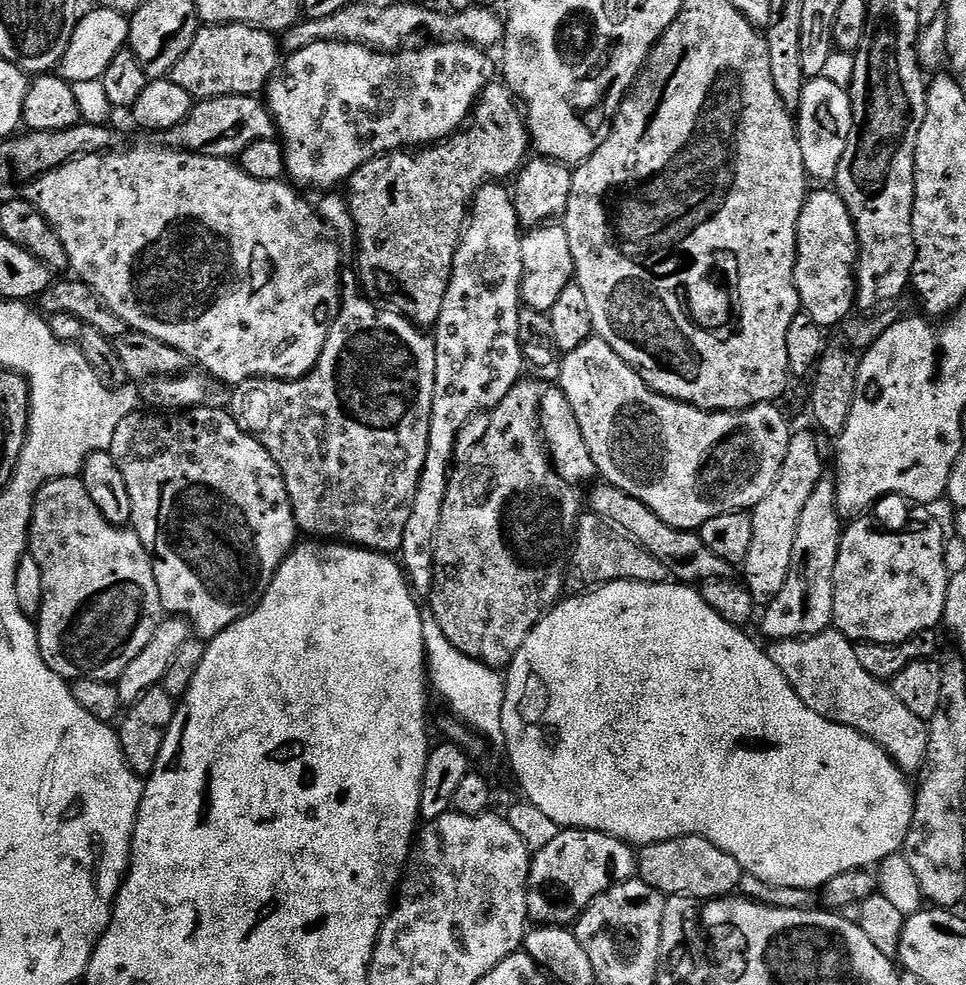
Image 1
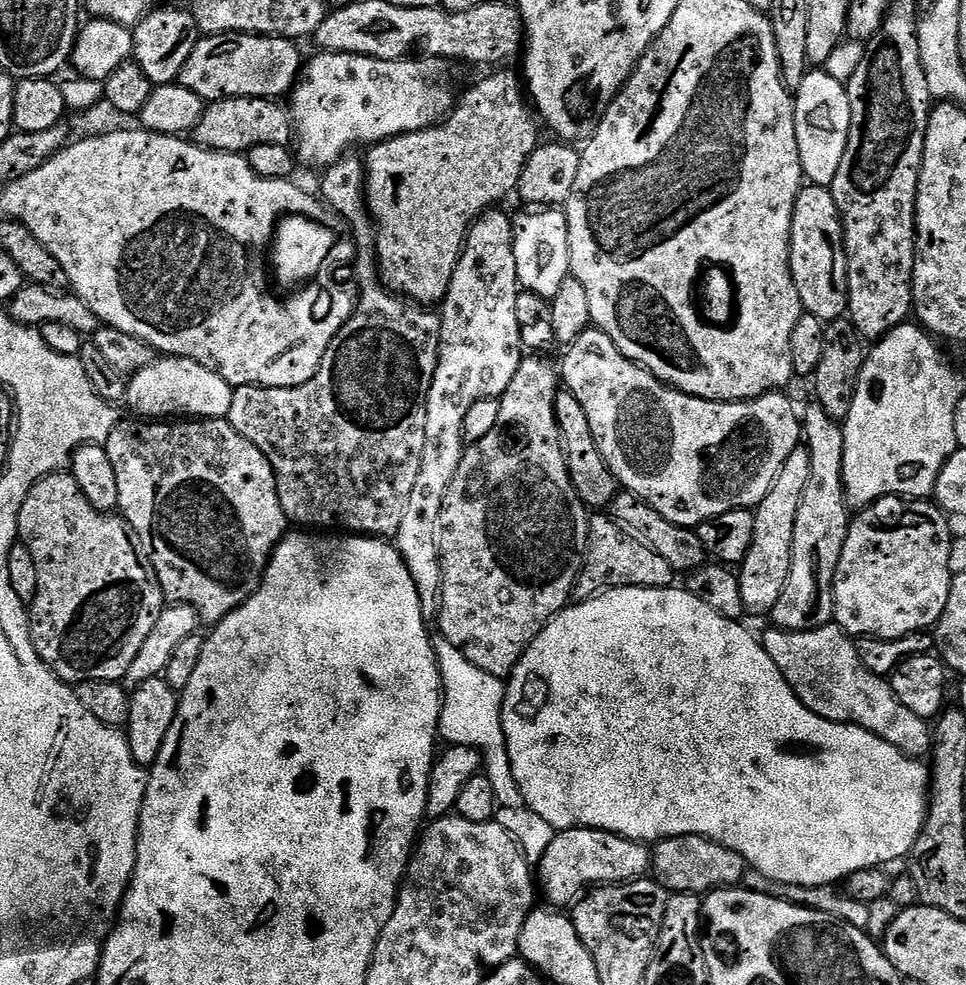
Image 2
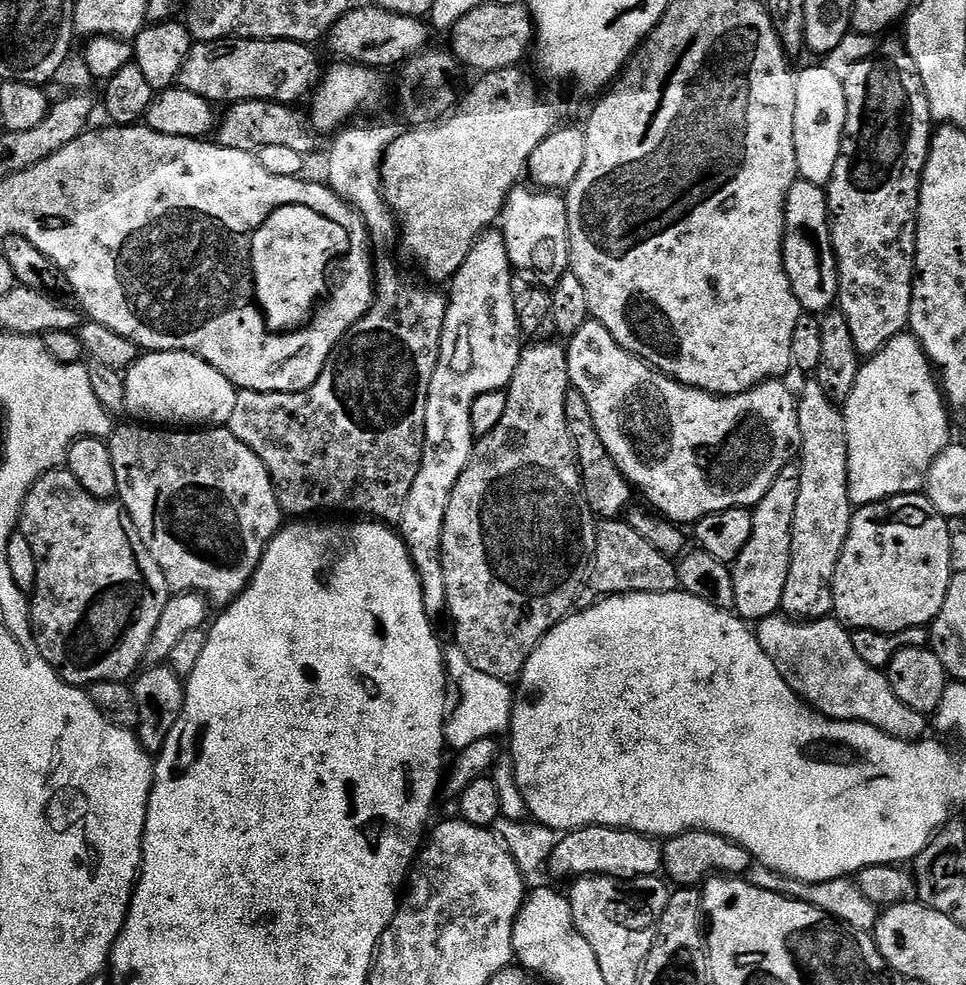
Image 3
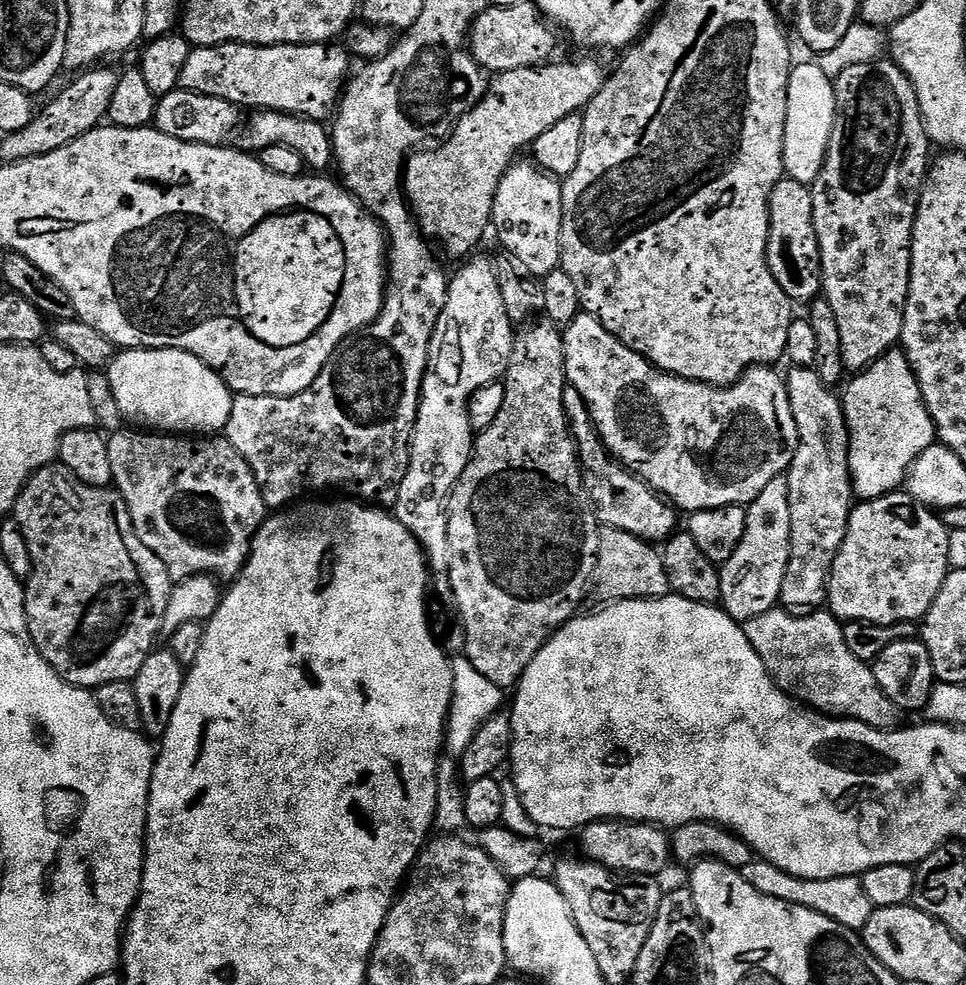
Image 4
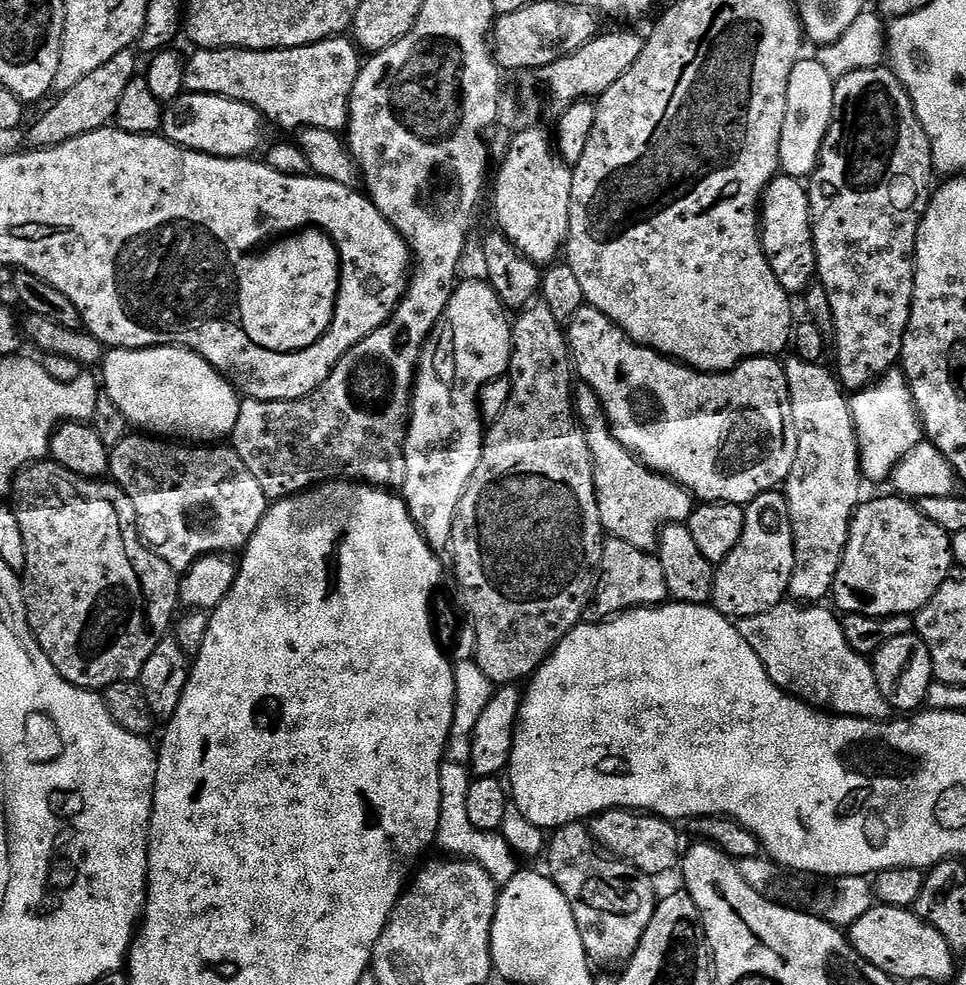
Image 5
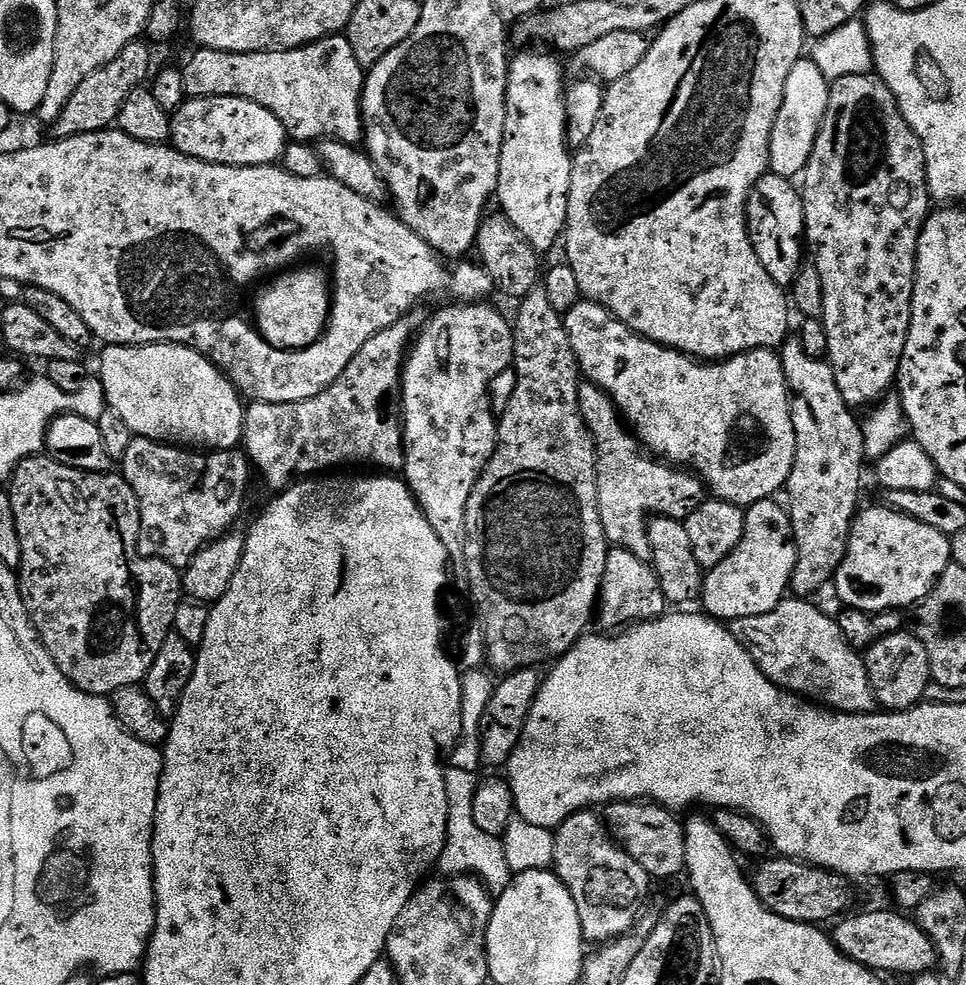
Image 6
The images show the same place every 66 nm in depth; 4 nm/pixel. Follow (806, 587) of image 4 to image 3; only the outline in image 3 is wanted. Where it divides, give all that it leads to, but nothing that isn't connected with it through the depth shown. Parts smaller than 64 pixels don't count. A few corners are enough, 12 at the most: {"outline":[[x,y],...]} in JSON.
{"outline":[[809,382],[796,402],[798,506],[780,612],[833,615],[848,537],[843,411]]}

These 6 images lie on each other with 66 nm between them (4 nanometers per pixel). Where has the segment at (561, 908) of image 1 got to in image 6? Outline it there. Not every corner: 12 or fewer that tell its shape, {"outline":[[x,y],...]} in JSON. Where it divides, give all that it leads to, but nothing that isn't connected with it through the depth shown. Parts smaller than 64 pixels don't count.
{"outline":[[651,802],[603,809],[608,835],[646,870],[684,872],[684,825]]}

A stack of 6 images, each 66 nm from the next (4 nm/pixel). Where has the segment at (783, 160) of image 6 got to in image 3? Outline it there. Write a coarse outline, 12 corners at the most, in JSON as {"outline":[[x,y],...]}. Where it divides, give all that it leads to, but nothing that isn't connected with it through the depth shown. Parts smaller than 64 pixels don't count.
{"outline":[[796,76],[799,179],[827,186],[846,126],[843,79]]}

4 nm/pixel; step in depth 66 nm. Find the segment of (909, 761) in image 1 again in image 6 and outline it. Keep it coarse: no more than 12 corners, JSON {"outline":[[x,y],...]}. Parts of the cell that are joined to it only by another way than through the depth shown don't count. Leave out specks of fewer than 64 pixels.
{"outline":[[808,598],[731,621],[758,670],[834,712],[877,711],[864,656]]}

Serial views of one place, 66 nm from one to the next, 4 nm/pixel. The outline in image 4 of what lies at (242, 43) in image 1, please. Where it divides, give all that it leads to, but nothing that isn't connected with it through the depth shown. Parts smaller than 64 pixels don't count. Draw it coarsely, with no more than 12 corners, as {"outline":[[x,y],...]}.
{"outline":[[339,43],[193,48],[185,92],[327,121]]}

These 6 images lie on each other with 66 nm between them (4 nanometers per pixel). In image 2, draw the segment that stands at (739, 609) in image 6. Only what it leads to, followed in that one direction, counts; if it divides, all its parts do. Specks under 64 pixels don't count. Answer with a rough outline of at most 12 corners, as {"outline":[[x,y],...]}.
{"outline":[[807,447],[756,505],[739,565],[745,613],[771,613],[790,574]]}

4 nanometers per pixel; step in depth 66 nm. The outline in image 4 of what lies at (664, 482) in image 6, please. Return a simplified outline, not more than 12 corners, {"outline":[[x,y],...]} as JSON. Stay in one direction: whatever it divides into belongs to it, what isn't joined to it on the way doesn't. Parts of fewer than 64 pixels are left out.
{"outline":[[564,389],[597,521],[667,541],[677,509],[613,460],[588,404]]}

